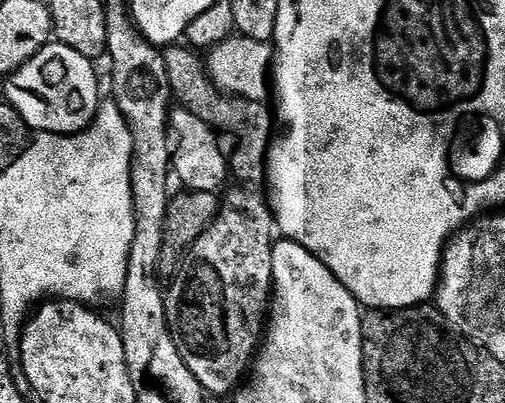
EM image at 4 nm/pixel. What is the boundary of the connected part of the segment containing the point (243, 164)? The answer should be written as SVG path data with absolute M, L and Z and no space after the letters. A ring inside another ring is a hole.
M174 43L164 50L167 79L173 92L172 100L180 108L199 115L218 134L230 133L237 137L237 146L231 149L231 173L241 181L261 181L267 177L266 161L271 138L274 136L274 118L259 101L248 101L246 97L226 95L210 80L204 62L192 48L181 43ZM270 117L270 118L269 118ZM273 133L273 134L272 134ZM270 136L270 137L269 137Z

